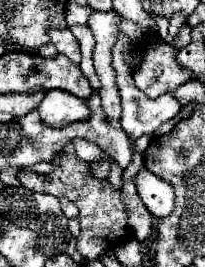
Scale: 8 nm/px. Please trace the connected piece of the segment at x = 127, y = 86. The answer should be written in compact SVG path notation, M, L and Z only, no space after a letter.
M117 33L117 43L113 45L111 49L111 65L115 69L115 77L117 77L117 89L119 89L119 95L125 97L125 109L123 109L123 115L121 115L121 127L125 129L125 133L131 137L131 139L137 139L141 135L147 135L147 133L155 133L163 123L171 121L179 111L181 111L181 103L171 95L171 93L165 93L157 99L149 99L145 97L143 91L139 91L133 83L133 75L131 75L131 69L129 65L125 63L123 59L123 51L125 47L131 43L131 37L127 37L125 33Z

